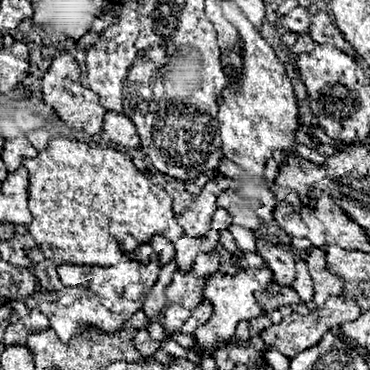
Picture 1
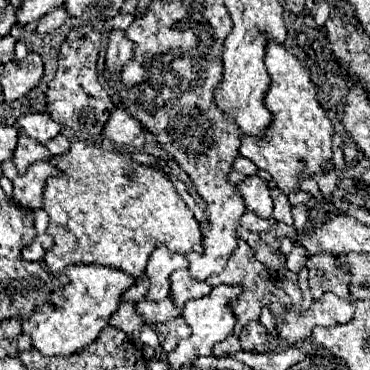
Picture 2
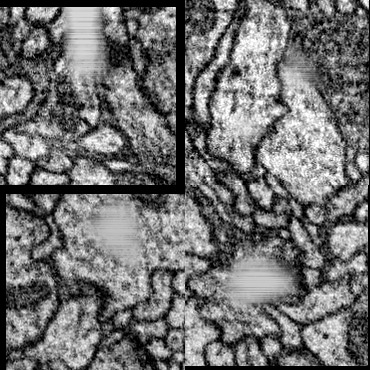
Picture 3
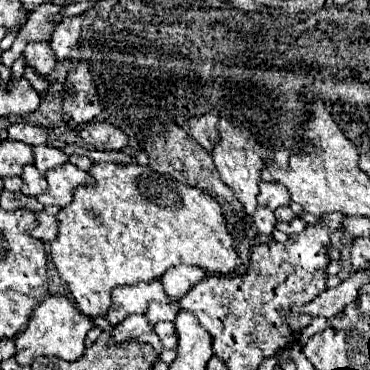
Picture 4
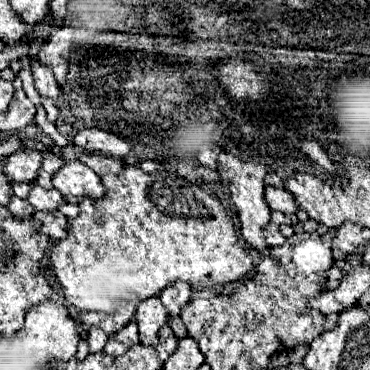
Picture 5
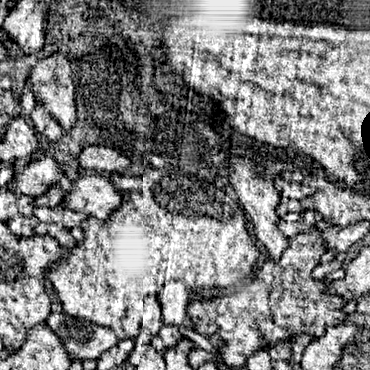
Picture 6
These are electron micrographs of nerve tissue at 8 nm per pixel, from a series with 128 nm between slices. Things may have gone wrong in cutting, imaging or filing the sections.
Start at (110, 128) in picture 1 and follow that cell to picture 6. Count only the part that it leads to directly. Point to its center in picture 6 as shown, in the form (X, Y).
(97, 158)

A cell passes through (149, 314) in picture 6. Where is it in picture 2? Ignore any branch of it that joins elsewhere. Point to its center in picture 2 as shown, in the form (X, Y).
(183, 288)

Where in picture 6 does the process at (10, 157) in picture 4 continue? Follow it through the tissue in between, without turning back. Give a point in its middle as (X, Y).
(44, 172)

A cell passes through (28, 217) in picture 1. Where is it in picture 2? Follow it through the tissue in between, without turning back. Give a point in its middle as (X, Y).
(28, 189)

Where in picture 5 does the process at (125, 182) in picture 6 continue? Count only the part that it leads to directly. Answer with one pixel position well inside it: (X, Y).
(101, 164)

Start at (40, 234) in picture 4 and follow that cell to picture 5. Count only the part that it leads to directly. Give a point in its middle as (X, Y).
(53, 224)

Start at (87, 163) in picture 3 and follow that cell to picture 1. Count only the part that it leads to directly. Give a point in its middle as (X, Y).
(89, 203)

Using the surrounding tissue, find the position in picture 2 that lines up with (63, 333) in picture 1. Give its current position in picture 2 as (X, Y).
(53, 337)

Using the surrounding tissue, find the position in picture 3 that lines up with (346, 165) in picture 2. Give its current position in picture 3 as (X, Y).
(344, 164)

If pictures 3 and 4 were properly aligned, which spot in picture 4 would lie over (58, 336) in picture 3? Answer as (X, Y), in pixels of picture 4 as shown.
(52, 328)

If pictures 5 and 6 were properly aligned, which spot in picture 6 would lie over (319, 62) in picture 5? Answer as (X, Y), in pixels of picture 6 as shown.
(320, 51)

